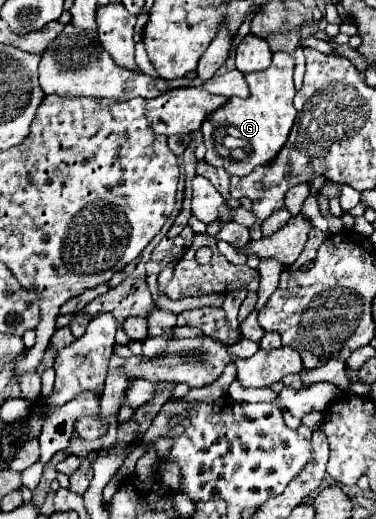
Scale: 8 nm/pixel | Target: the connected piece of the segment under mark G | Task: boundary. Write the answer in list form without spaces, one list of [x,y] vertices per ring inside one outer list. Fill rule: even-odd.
[[[277,51],[273,53],[271,65],[265,71],[245,73],[245,81],[249,85],[249,97],[229,97],[227,103],[217,107],[209,117],[205,117],[201,131],[207,147],[205,161],[213,167],[223,167],[229,175],[245,175],[251,173],[259,165],[267,165],[287,141],[289,129],[295,121],[295,85],[293,85],[295,59],[289,53]],[[243,149],[247,153],[245,159],[233,159],[231,151]]]

